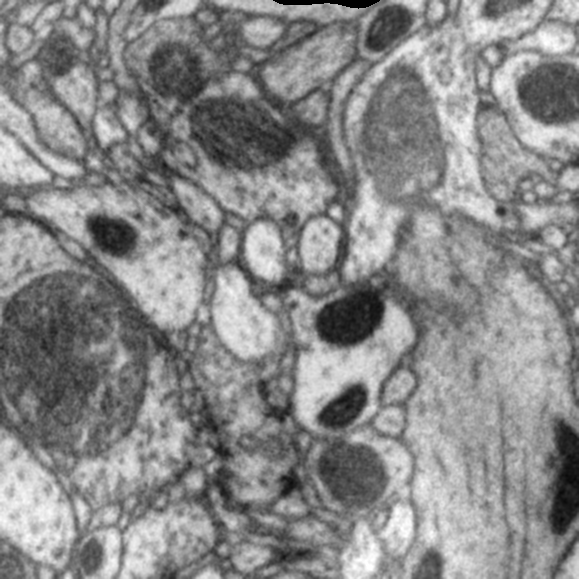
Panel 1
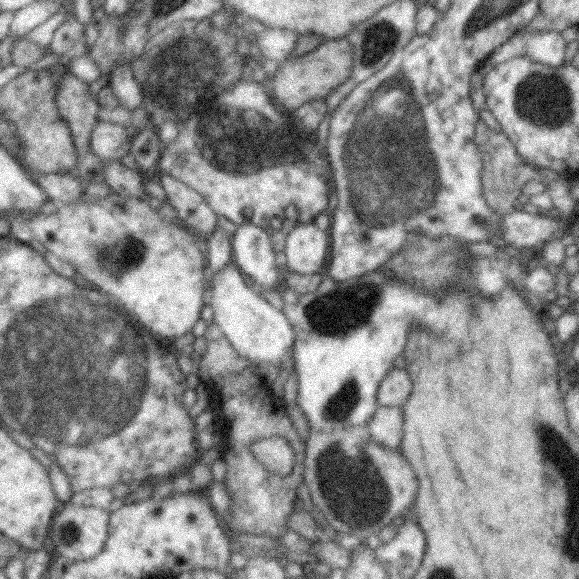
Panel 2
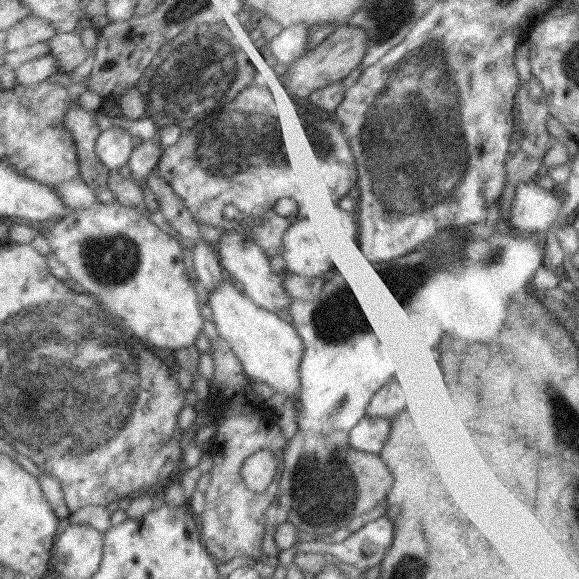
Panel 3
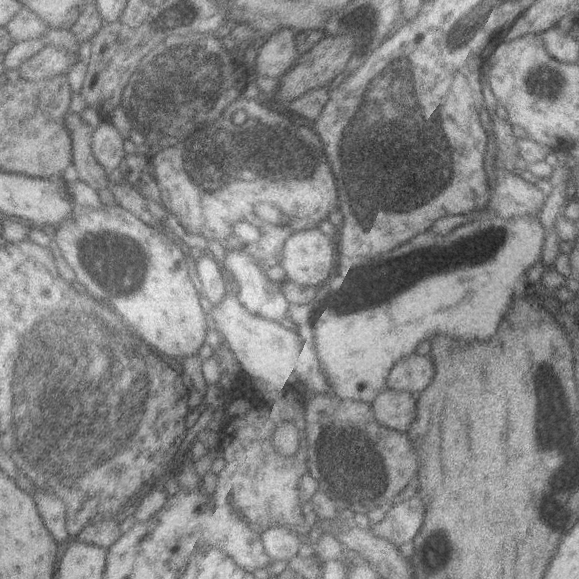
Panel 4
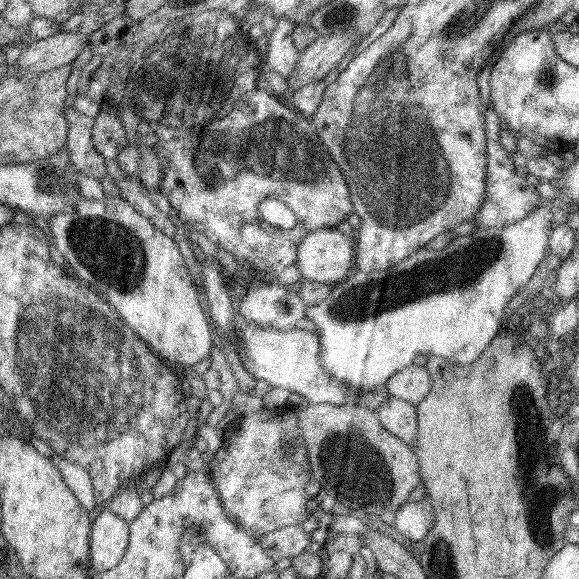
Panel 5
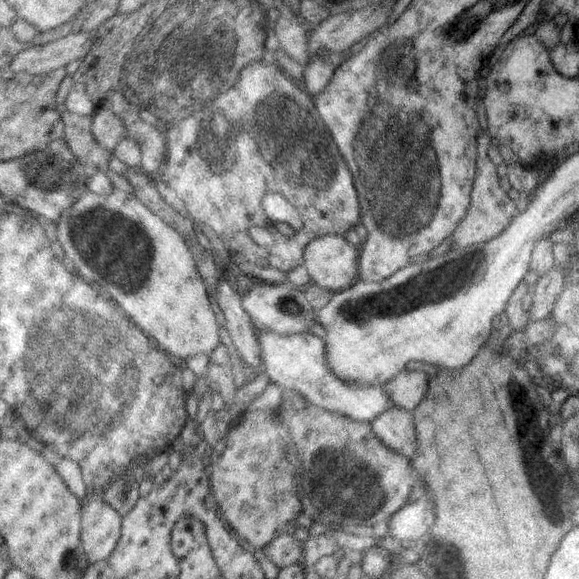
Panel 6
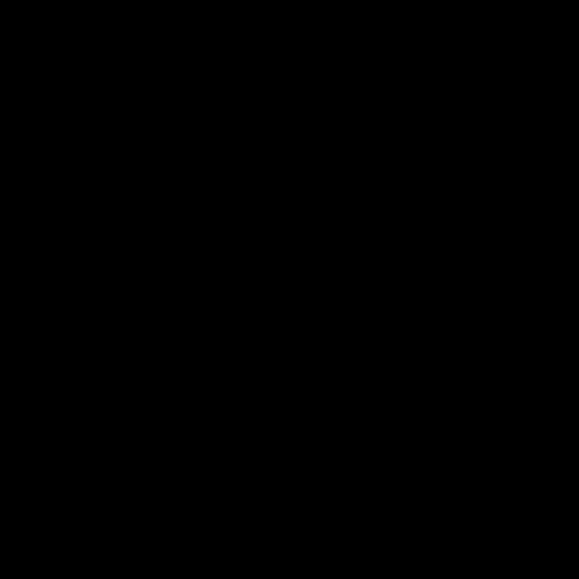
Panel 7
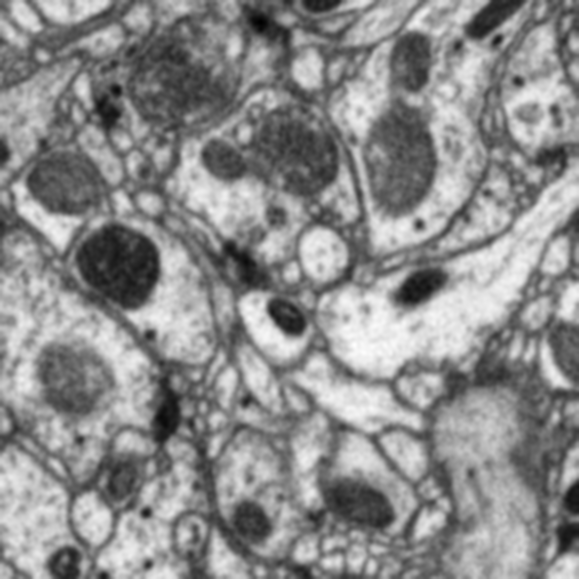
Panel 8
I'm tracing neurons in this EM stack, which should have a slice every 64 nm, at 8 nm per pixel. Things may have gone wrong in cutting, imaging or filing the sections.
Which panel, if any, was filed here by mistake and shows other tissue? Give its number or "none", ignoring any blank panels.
none

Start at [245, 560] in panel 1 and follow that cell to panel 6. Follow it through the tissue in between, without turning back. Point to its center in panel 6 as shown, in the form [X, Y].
[285, 551]

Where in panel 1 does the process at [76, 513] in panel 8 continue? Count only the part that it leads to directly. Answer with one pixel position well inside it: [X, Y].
[99, 556]

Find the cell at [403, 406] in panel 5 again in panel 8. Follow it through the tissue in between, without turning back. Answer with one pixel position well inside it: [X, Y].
[410, 454]

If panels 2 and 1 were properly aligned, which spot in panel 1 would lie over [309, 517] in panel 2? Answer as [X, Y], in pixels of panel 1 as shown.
[307, 502]

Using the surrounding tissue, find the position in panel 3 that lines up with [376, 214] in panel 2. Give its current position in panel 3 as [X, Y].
[403, 195]

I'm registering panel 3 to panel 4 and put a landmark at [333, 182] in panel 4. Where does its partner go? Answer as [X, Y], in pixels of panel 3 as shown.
[353, 164]

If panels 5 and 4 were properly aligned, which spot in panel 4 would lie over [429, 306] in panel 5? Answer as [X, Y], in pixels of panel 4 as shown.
[433, 292]

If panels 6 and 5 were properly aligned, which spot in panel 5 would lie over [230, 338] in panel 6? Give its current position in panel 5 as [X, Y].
[225, 352]

